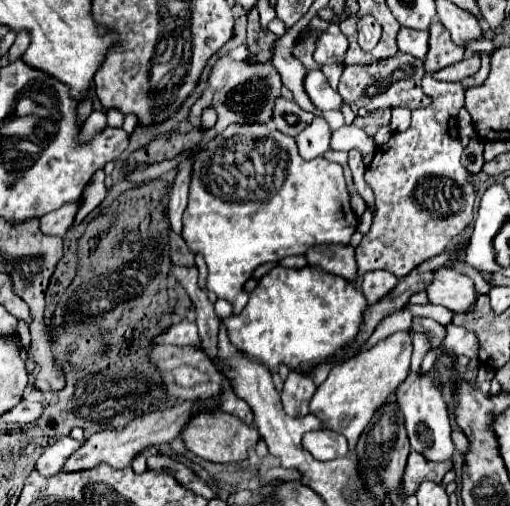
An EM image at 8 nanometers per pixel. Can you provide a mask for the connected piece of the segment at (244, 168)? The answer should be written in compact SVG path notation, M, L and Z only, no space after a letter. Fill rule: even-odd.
M231 125L221 135L217 135L213 141L209 141L199 153L193 155L193 177L191 177L191 189L189 189L189 205L183 213L183 239L189 245L193 253L201 253L209 267L207 277L207 291L213 291L217 297L229 301L233 305L233 315L239 315L241 309L245 309L249 301L249 293L245 293L245 283L253 275L253 271L269 261L281 261L287 255L305 255L309 247L313 245L349 245L351 235L357 231L357 215L349 207L349 189L343 175L343 167L339 163L325 161L323 157L317 157L313 161L305 161L299 151L293 137L279 133L277 129L271 129L271 125Z

